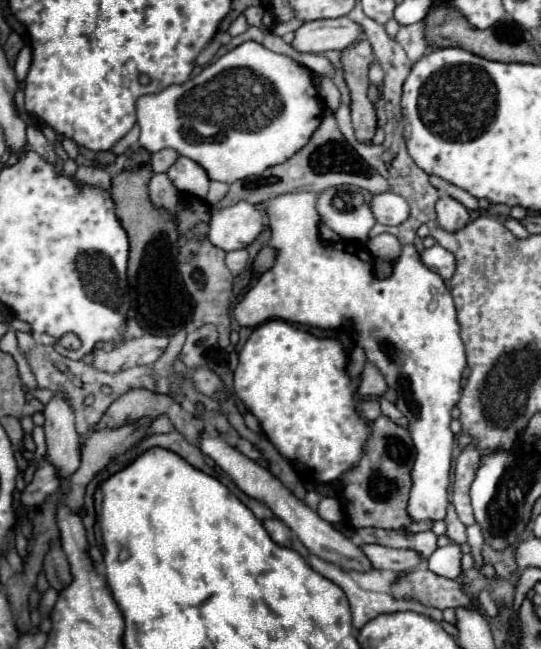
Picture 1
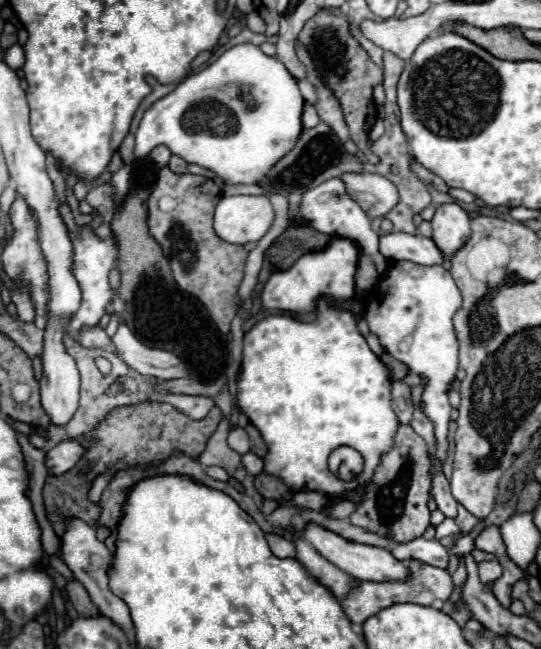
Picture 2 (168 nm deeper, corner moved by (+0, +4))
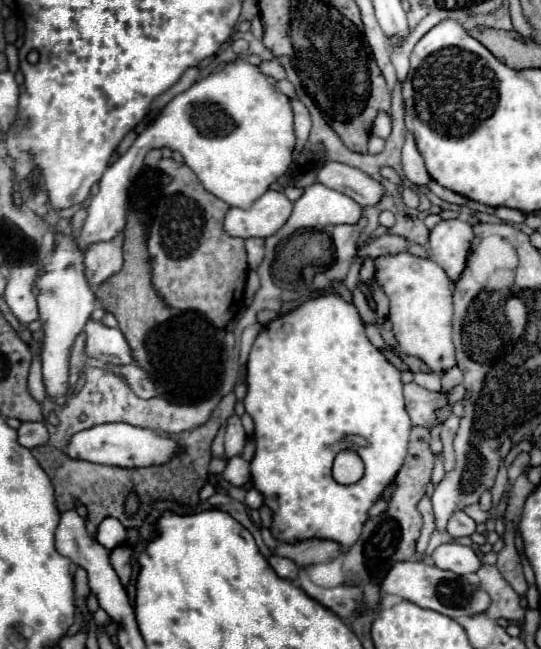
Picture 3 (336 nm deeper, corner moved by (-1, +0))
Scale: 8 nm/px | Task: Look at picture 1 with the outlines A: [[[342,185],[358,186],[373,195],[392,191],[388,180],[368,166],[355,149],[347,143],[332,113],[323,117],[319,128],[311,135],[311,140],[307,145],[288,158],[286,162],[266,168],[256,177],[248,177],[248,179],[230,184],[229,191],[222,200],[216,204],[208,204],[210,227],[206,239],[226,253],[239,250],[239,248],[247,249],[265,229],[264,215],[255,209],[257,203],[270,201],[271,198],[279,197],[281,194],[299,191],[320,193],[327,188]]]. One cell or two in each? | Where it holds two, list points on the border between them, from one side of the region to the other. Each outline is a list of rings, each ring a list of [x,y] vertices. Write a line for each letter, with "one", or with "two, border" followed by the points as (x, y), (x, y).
A: two, border (254, 205), (247, 201), (237, 201), (217, 209), (210, 215)

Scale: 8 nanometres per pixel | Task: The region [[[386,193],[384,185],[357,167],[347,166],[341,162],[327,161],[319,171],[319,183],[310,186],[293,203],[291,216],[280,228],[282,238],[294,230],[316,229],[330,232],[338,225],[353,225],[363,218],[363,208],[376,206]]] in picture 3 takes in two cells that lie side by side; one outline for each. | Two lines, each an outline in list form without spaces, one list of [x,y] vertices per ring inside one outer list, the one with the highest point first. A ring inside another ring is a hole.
[[[327,161],[327,165],[320,169],[319,183],[346,194],[362,209],[376,206],[386,193],[384,185],[379,180],[357,167],[335,161]]]
[[[317,183],[293,203],[291,216],[280,228],[282,238],[294,230],[316,229],[330,232],[338,225],[353,225],[363,218],[363,209],[352,198]]]

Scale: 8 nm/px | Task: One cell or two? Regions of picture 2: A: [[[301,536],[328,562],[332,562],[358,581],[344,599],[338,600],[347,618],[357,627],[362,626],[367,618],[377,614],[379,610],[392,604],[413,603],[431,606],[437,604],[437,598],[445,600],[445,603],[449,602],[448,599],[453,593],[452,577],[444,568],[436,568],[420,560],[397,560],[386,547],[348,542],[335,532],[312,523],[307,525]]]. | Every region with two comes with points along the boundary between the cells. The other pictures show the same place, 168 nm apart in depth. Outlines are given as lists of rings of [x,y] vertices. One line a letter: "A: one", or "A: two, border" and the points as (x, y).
A: two, border (406, 561), (409, 574), (405, 579), (358, 581)

